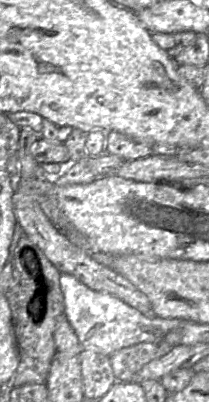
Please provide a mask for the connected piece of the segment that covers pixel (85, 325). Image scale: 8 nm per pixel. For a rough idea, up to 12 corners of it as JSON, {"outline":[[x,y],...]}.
{"outline":[[60,273],[65,318],[106,356],[186,320],[149,318]]}

